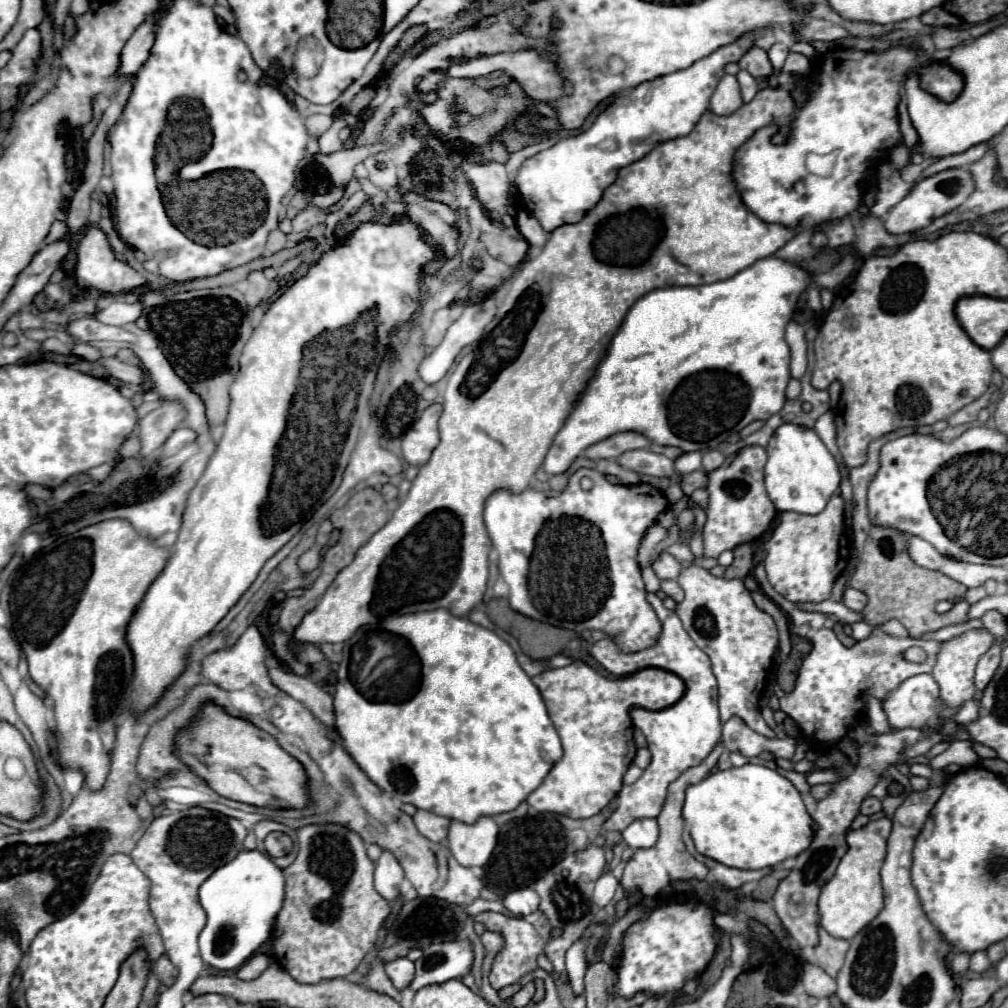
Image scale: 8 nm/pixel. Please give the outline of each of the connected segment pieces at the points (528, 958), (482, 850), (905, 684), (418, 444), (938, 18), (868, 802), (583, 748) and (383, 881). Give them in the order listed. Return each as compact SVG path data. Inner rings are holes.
M492 911L478 915L478 921L482 921L486 925L486 929L496 931L504 937L504 949L496 955L492 971L490 971L490 985L494 989L502 989L510 983L516 983L522 975L526 975L526 973L530 973L532 969L538 967L536 957L542 953L544 941L528 921L524 921L522 917L508 917L504 913L492 913Z
M480 817L472 825L460 821L450 823L448 847L454 859L464 867L484 867L496 843L498 825L492 817Z
M922 673L902 681L882 701L890 727L932 727L938 723L938 685L932 675Z
M432 403L422 417L402 437L402 453L408 465L424 465L438 445L438 419L442 413L440 403Z
M936 7L936 9L928 11L928 13L924 13L920 17L920 21L926 23L926 25L932 25L932 27L946 27L946 25L960 25L962 23L960 17L944 11L942 7Z
M866 797L866 799L862 801L862 809L860 809L862 815L874 815L874 813L878 813L878 811L882 811L880 799L876 799L876 797Z
M574 661L532 677L540 689L548 715L562 739L564 757L552 767L542 785L526 799L536 811L550 811L584 819L600 813L622 787L622 775L634 759L630 709L666 709L684 693L682 679L664 669L640 669L624 679L606 679L590 665Z
M384 849L380 859L376 861L376 871L374 871L374 887L376 887L376 891L384 899L394 901L400 895L402 879L404 879L404 873L402 873L402 867L398 865L398 859L394 857L394 853Z

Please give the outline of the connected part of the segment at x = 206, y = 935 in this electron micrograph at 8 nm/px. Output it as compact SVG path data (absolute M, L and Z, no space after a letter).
M240 851L234 861L218 867L200 887L200 905L208 915L206 927L200 933L200 955L204 963L218 971L238 969L268 941L282 901L282 869L260 851Z

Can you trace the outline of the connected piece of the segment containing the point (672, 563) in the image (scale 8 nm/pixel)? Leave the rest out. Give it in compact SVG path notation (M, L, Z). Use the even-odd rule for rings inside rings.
M662 553L656 561L654 561L654 571L660 579L676 579L678 573L682 571L682 565L670 555L670 553Z

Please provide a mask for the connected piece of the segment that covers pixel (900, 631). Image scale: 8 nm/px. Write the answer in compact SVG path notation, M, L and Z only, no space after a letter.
M886 621L884 625L880 625L880 629L884 631L884 633L888 633L888 635L892 635L892 637L910 637L908 633L906 633L906 627L900 623L900 621Z

